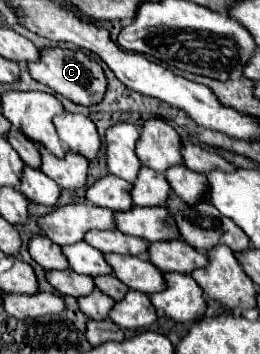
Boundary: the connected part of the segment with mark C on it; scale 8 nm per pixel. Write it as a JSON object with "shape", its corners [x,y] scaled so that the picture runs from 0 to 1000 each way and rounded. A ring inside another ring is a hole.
{"shape":[[[169,138],[154,144],[162,167],[146,178],[108,178],[115,212],[154,229],[162,240],[192,246],[223,268],[300,291],[300,297],[369,297],[400,274],[408,257],[408,212],[377,178],[362,178],[338,155],[315,144],[269,144],[269,138]]]}

